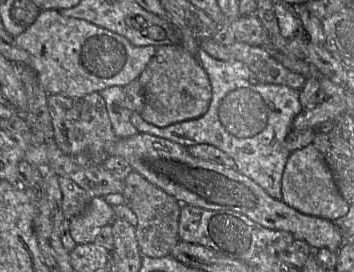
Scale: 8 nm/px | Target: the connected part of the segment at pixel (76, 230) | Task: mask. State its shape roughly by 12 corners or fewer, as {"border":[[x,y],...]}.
{"border":[[93,197],[84,212],[70,220],[78,245],[93,243],[114,218],[114,207]]}

